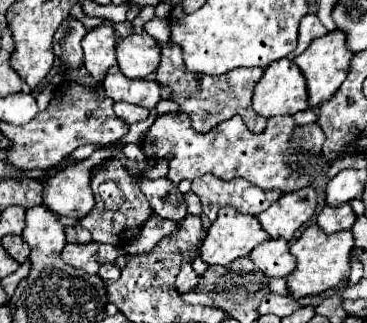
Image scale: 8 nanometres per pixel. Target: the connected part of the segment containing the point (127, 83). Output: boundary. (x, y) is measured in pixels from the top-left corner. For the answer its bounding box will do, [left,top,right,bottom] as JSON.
[102,66,162,110]

